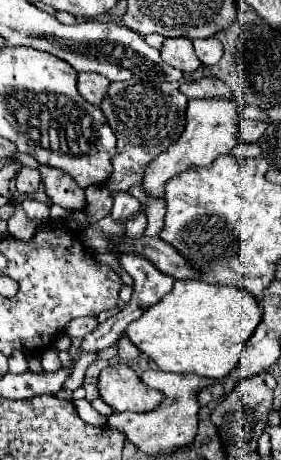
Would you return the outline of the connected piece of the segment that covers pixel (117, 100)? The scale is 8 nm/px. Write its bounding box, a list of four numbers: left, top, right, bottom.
[100,81,188,193]

